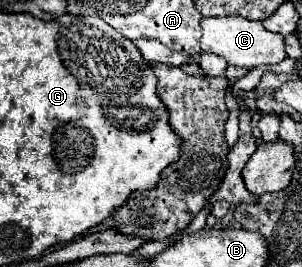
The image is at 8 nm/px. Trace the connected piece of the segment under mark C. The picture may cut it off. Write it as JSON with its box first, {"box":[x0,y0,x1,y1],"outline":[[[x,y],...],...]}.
{"box":[200,16,286,68],"outline":[[[224,16],[224,18],[202,18],[200,26],[202,26],[202,38],[200,38],[202,52],[212,52],[216,56],[222,56],[224,60],[228,60],[228,64],[256,68],[264,64],[278,64],[286,58],[284,36],[266,32],[262,22],[248,20],[242,16]]]}

